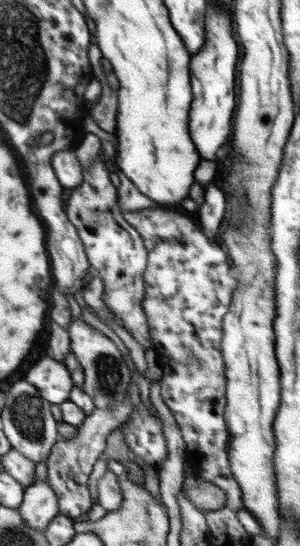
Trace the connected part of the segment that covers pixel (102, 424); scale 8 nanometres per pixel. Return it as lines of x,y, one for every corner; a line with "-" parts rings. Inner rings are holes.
126,389
126,396
119,402
114,403
110,409
93,411
86,419
82,421
78,426
74,426
76,434
73,437
67,439
58,439
52,446
49,455
45,459
46,465
46,481
49,482
51,488
54,489
55,494
58,495
58,513
65,515
69,518
79,517
83,515
85,511
89,510
94,501
91,499
87,489
87,477
91,473
93,463
97,461
100,453
106,446
106,439
111,430
117,428
120,424
123,424
128,416
132,413
131,404
128,396
128,389

